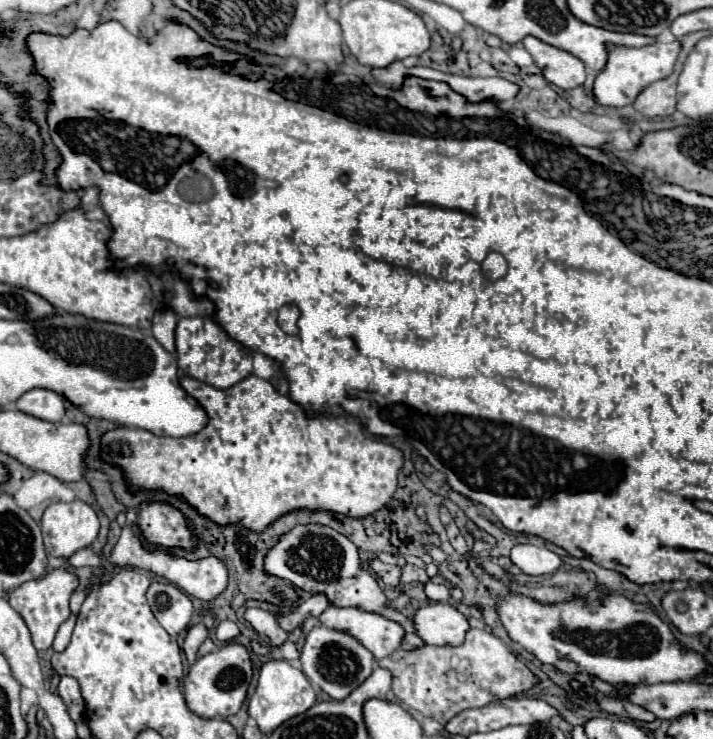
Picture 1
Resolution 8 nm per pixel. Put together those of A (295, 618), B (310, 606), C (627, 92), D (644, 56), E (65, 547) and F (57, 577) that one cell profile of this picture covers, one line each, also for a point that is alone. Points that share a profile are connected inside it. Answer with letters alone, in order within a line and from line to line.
A B
C D
E
F

